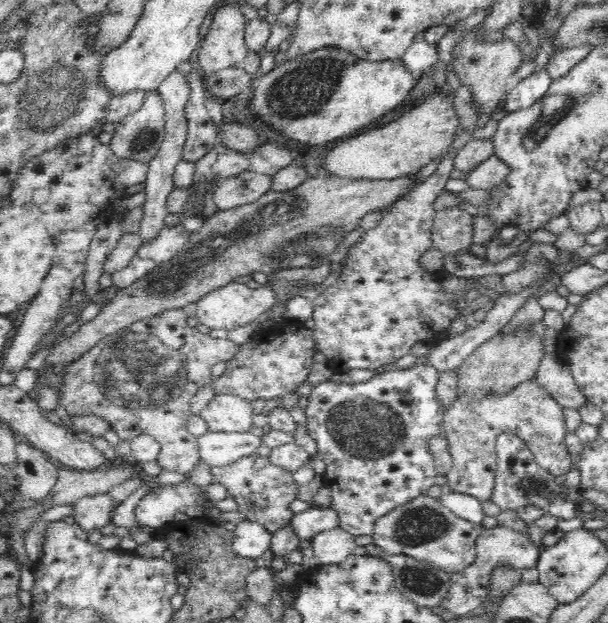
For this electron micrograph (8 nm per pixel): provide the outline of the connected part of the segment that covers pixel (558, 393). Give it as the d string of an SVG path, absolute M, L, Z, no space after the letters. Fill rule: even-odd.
M555 353L541 357L534 379L543 384L543 388L563 407L579 410L588 403L574 380L569 364L561 361Z

